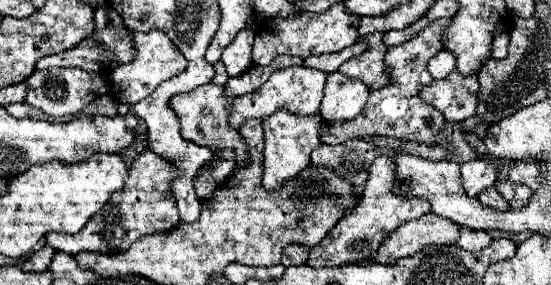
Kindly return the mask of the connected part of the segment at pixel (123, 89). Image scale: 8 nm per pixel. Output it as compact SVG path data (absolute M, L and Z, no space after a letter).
M127 28L127 32L131 32L131 36L135 36L135 60L131 60L131 64L123 64L123 66L115 68L115 72L111 72L111 90L115 92L115 98L121 104L131 106L137 100L147 98L161 82L183 72L187 66L187 60L183 58L179 48L175 48L175 44L171 44L171 38L163 30L135 32L135 30Z

